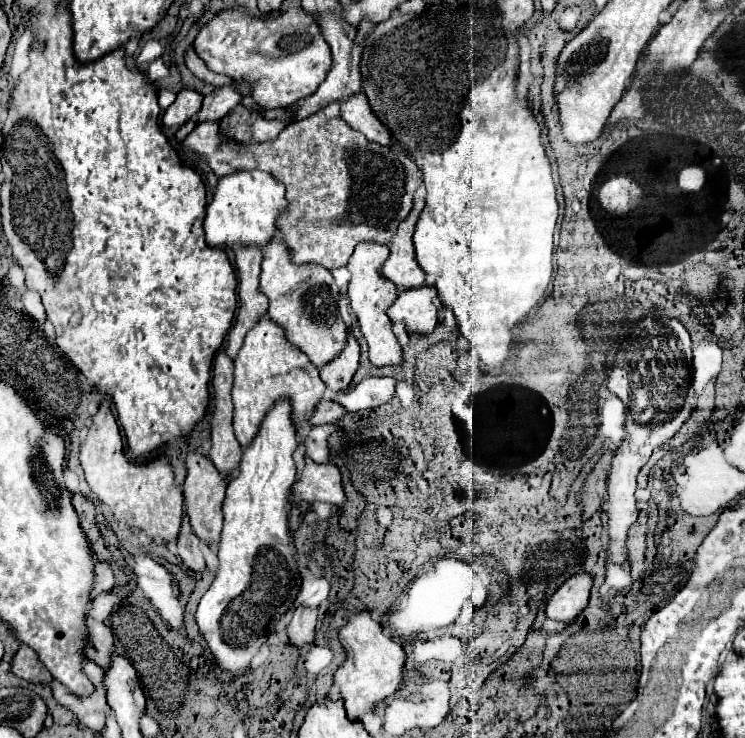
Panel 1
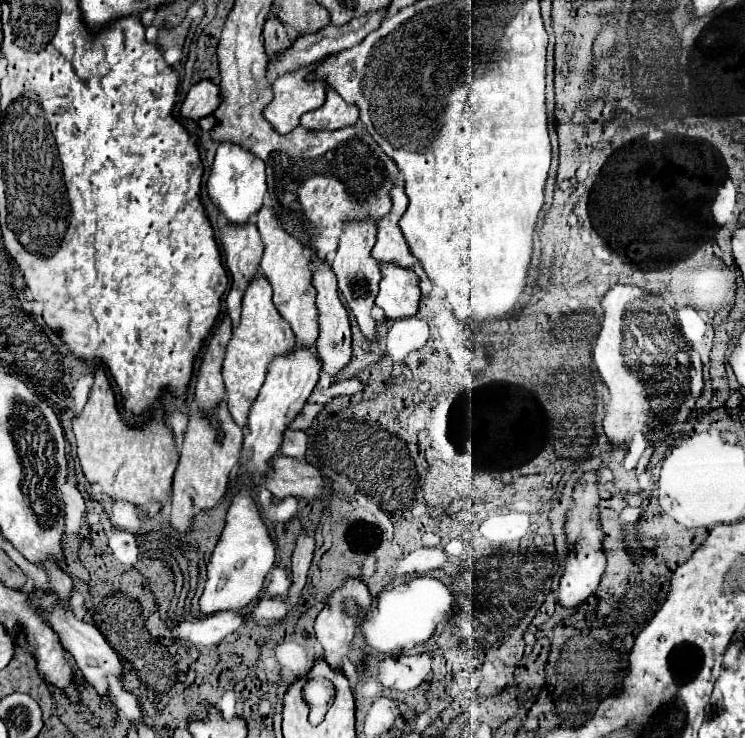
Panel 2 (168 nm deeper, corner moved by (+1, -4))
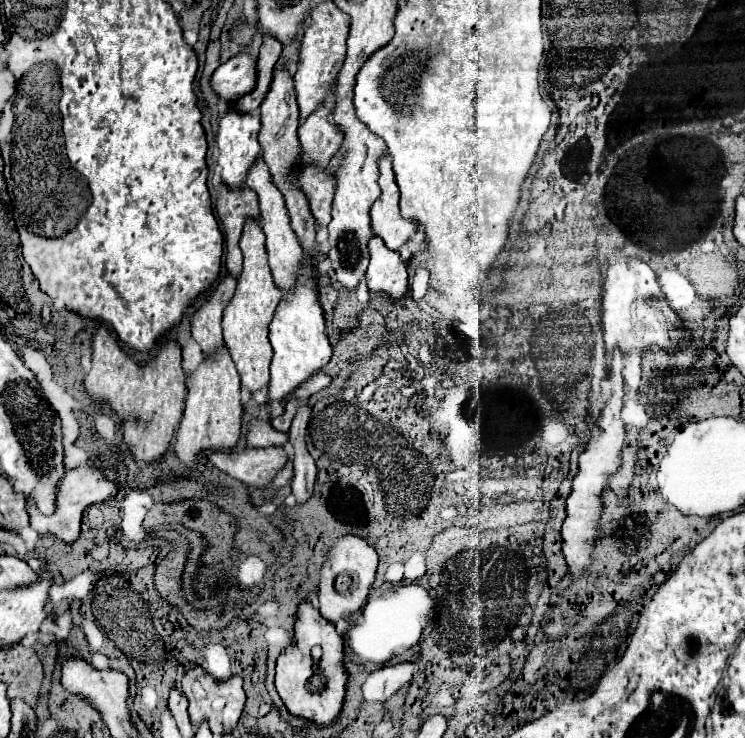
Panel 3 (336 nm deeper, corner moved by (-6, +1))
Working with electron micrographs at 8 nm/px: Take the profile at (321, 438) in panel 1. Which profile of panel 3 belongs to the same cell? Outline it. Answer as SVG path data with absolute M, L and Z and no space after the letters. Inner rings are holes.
M252 418L252 420L248 422L246 444L252 446L252 448L282 446L286 440L288 440L288 434L274 430L266 418Z

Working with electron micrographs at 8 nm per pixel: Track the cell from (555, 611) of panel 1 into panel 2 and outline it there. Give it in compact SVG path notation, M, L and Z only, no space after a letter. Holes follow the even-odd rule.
M587 473L579 481L579 485L573 489L575 505L567 515L567 527L565 527L567 541L571 545L571 557L569 557L569 563L563 571L561 585L559 585L559 605L565 609L577 609L581 603L585 603L585 599L593 595L595 589L599 587L599 579L605 569L605 555L601 551L603 531L599 527L599 511L597 511L597 501L599 501L597 487L595 487L597 481L601 481L599 475Z

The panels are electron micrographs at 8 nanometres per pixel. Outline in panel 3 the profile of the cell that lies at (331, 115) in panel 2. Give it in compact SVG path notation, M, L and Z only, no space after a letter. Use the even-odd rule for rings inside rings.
M320 106L314 110L308 120L298 128L298 140L302 148L302 160L306 166L324 170L328 160L340 148L340 128L332 124L332 110Z

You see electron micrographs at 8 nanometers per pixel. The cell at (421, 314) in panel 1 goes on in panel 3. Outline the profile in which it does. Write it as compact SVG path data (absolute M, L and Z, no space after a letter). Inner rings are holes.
M378 236L368 240L368 250L370 262L366 270L366 284L370 292L384 292L392 300L404 298L408 290L408 272L400 252L388 250Z

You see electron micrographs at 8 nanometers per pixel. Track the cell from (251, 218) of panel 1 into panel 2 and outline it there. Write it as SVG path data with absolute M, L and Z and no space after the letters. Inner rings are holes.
M221 143L213 161L213 171L207 181L207 195L211 203L225 215L225 219L233 225L245 225L257 211L263 207L263 199L267 195L267 179L265 165L261 159L253 157L249 151L241 149L233 143Z

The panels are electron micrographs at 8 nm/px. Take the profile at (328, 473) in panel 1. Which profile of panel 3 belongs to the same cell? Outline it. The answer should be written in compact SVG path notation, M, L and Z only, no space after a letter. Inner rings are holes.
M268 446L226 452L218 450L208 454L208 460L234 480L248 486L264 488L276 476L276 472L288 462L288 454L280 446Z

